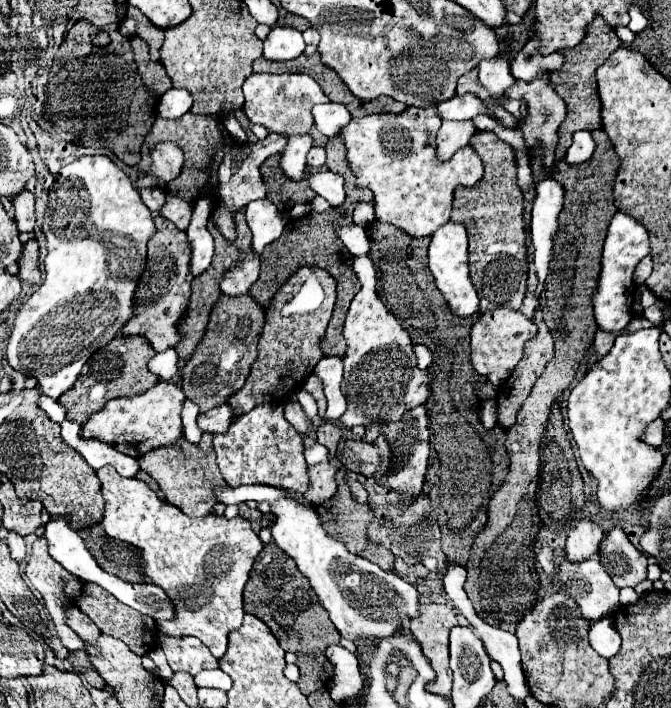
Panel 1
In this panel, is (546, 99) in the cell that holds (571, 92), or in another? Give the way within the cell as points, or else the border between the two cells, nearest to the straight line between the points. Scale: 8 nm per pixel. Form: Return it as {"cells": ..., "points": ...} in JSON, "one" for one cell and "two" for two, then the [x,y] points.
{"cells":"two","points":[[555,153],[558,143],[558,128],[564,121],[567,110],[565,100],[556,94],[556,91],[550,84],[549,73]]}

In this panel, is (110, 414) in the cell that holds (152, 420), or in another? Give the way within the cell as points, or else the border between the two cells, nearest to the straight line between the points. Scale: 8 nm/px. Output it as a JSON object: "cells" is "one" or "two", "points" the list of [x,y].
{"cells":"one","points":[[131,414]]}

